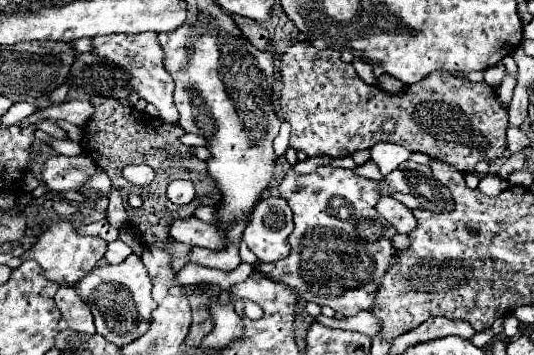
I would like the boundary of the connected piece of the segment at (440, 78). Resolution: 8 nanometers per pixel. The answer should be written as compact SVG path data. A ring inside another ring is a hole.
M295 42L281 56L281 108L283 118L291 124L289 146L295 150L303 150L307 156L351 156L357 150L371 148L377 142L395 142L405 146L411 152L423 152L433 160L443 160L455 166L459 172L473 172L477 162L495 162L507 150L505 128L507 128L507 110L499 106L495 92L485 82L469 82L465 78L457 78L453 74L433 72L429 78L423 78L417 84L411 84L401 94L385 94L377 84L365 84L353 64L347 64L339 58L335 48L317 50L311 42ZM385 118L397 120L395 132L389 136L381 132L381 122Z

